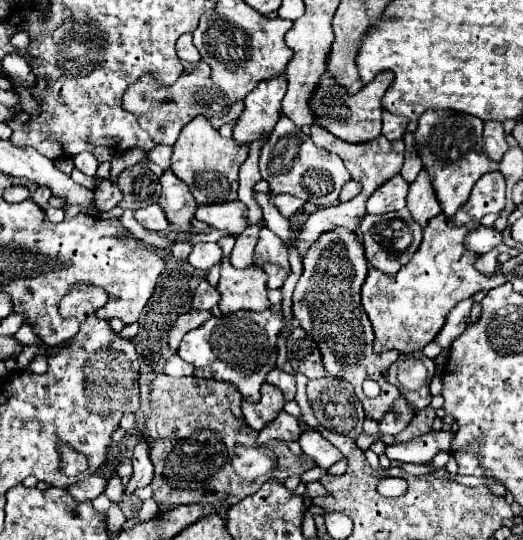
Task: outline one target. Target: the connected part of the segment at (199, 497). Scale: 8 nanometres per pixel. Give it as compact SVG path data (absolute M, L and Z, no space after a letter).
M158 374L150 382L150 414L144 422L142 436L150 440L172 440L174 448L152 450L150 458L154 464L154 500L160 512L168 512L180 504L206 502L216 504L228 500L236 504L246 496L252 496L260 486L270 480L268 476L246 482L234 474L230 466L230 456L236 444L250 446L250 428L242 418L242 396L238 390L226 382L198 380L198 378L170 378Z

